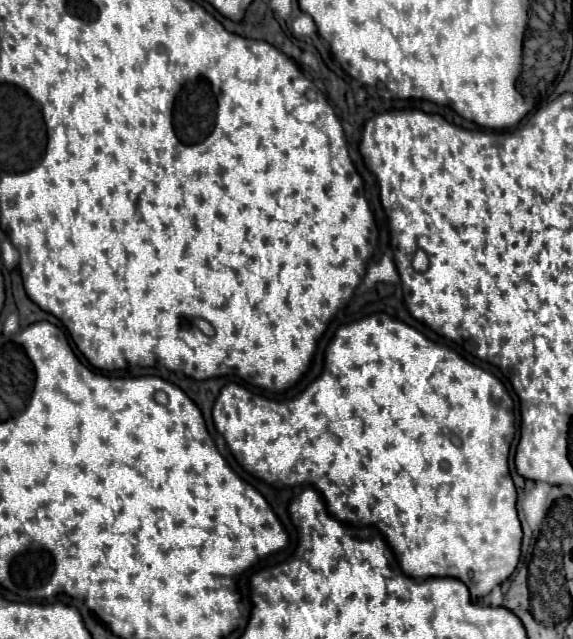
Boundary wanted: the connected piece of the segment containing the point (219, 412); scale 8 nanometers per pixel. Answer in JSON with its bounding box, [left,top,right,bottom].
[213,316,521,602]

